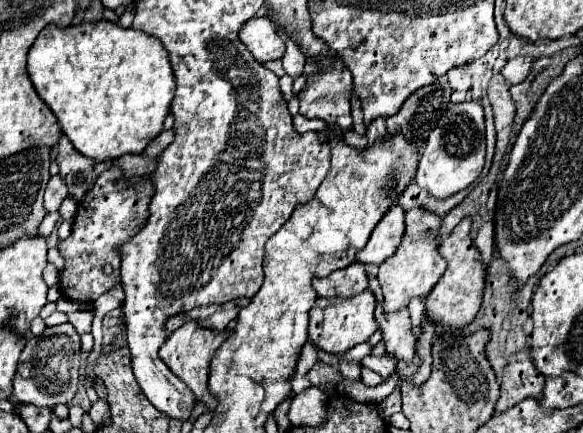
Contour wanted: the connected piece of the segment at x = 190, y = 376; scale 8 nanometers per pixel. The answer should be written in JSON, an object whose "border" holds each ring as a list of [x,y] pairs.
{"border":[[[191,320],[185,326],[181,326],[179,330],[175,330],[159,350],[161,360],[173,370],[173,374],[177,374],[193,390],[193,394],[199,402],[205,402],[207,410],[213,410],[217,406],[217,398],[213,398],[213,394],[209,394],[209,364],[211,364],[215,350],[221,346],[221,342],[229,334],[231,334],[229,330],[219,332],[219,330],[205,328],[205,326],[197,324],[195,320]]]}

